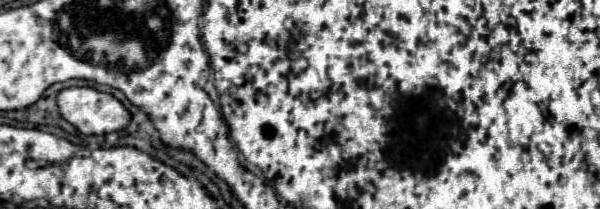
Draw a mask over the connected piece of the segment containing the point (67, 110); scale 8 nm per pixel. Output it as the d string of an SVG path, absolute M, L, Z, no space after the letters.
M69 87L57 95L59 113L85 135L123 131L131 115L113 95L91 87Z

